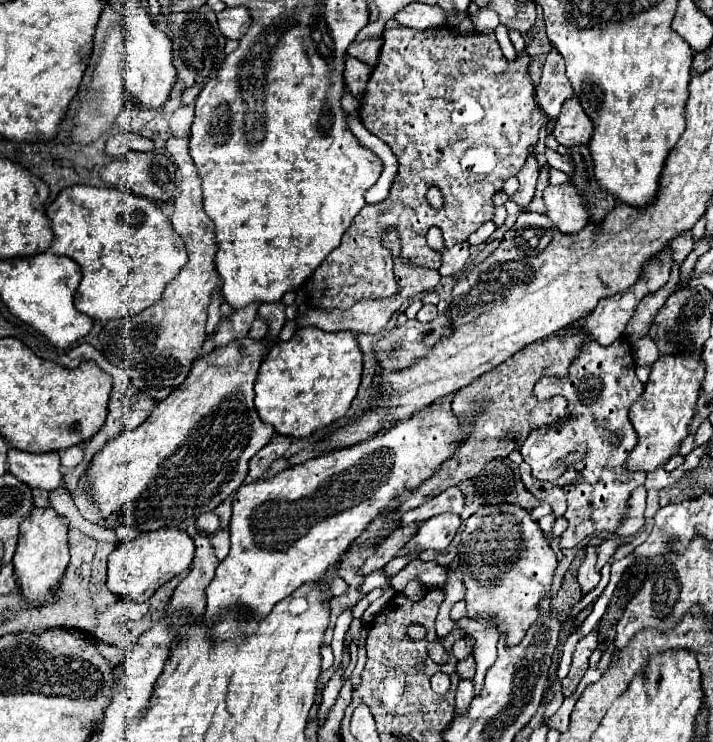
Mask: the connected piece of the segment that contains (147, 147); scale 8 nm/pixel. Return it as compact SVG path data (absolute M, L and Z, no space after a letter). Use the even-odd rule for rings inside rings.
M125 132L125 134L115 134L107 140L105 144L105 152L113 158L121 158L131 150L139 150L139 152L153 152L155 146L149 138L143 138L139 134L133 132Z

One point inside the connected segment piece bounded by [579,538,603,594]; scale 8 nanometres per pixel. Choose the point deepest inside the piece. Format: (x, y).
(588, 577)

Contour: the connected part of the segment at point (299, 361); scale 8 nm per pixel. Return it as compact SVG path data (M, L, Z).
M301 328L293 334L289 342L277 342L267 358L261 362L255 380L255 408L263 422L271 424L279 434L303 438L327 424L339 420L349 410L357 388L361 384L363 372L363 352L353 332L323 332L319 328Z

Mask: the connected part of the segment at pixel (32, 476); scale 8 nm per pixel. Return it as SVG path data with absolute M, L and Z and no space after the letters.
M11 448L7 454L7 462L9 462L9 472L31 488L55 490L63 480L57 452L29 454Z

